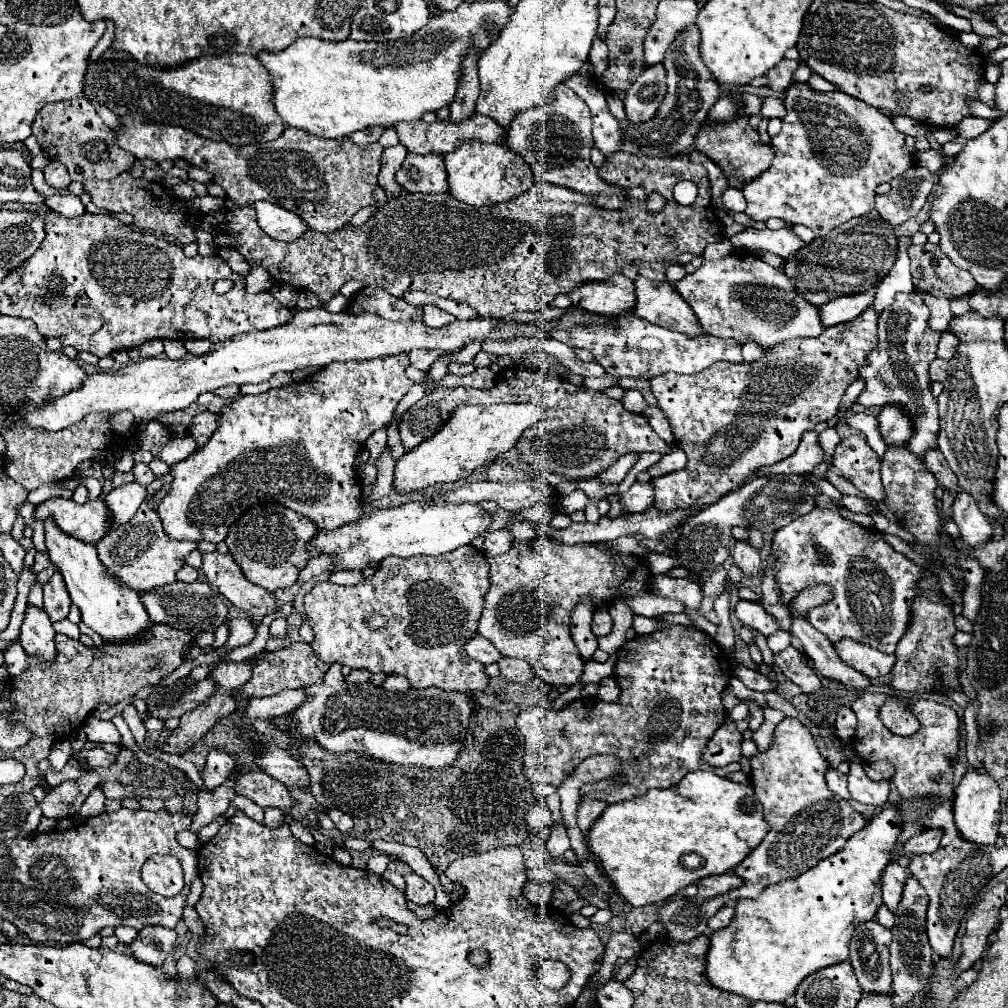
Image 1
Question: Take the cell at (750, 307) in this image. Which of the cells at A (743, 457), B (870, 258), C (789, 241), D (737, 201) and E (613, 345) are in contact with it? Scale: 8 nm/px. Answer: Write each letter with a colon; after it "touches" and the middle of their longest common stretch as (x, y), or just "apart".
A: touches (795, 338)
B: touches (796, 289)
C: touches (746, 250)
D: apart
E: touches (723, 337)

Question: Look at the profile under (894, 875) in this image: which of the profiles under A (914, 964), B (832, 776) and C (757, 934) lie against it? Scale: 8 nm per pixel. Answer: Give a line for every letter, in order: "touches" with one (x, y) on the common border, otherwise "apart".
A: touches (901, 892)
B: apart
C: touches (880, 879)

